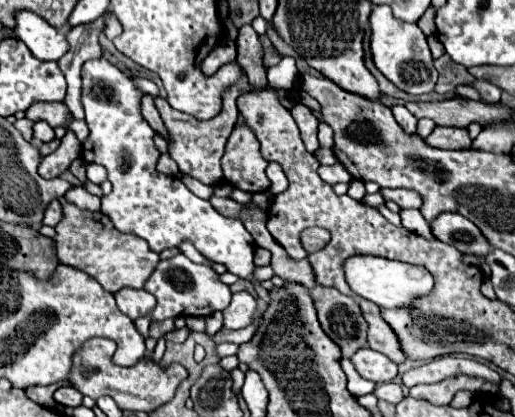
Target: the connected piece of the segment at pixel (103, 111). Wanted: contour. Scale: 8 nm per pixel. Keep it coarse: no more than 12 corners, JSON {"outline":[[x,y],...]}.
{"outline":[[85,62],[81,158],[113,184],[101,212],[153,252],[191,240],[249,280],[255,248],[179,178],[141,116],[143,92]]}

